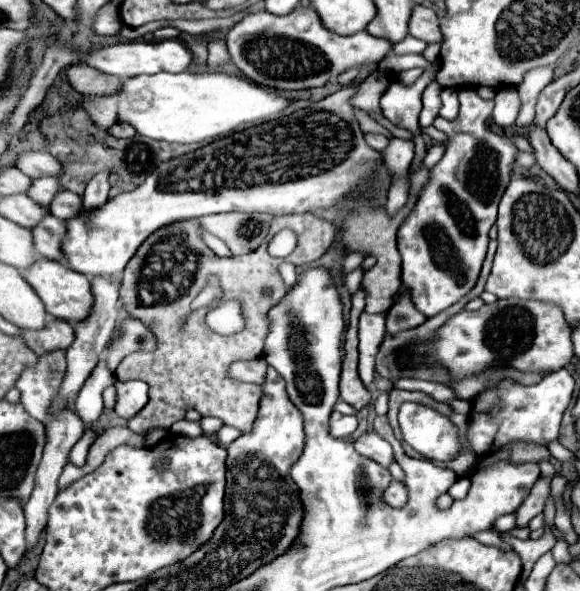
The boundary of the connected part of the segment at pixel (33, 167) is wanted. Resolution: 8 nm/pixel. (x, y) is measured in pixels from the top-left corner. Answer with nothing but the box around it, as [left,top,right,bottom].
[16,151,62,179]

